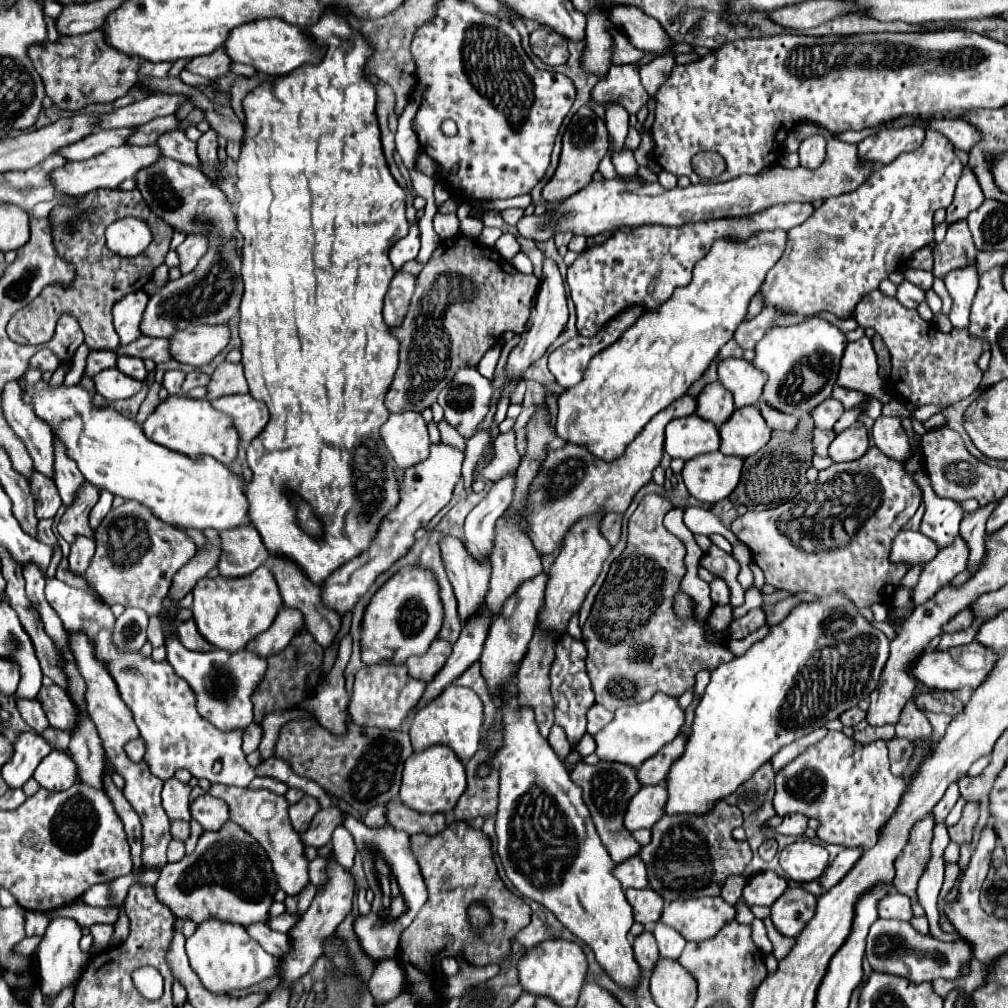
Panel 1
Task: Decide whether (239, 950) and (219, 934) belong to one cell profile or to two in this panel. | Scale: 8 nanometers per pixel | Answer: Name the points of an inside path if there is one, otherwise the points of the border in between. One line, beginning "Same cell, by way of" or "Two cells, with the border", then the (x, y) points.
Same cell, by way of (233, 942)

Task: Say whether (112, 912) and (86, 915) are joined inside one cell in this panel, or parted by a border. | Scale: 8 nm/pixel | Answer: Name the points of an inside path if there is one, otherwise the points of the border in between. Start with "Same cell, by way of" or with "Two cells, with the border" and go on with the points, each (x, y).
Same cell, by way of (105, 919)

